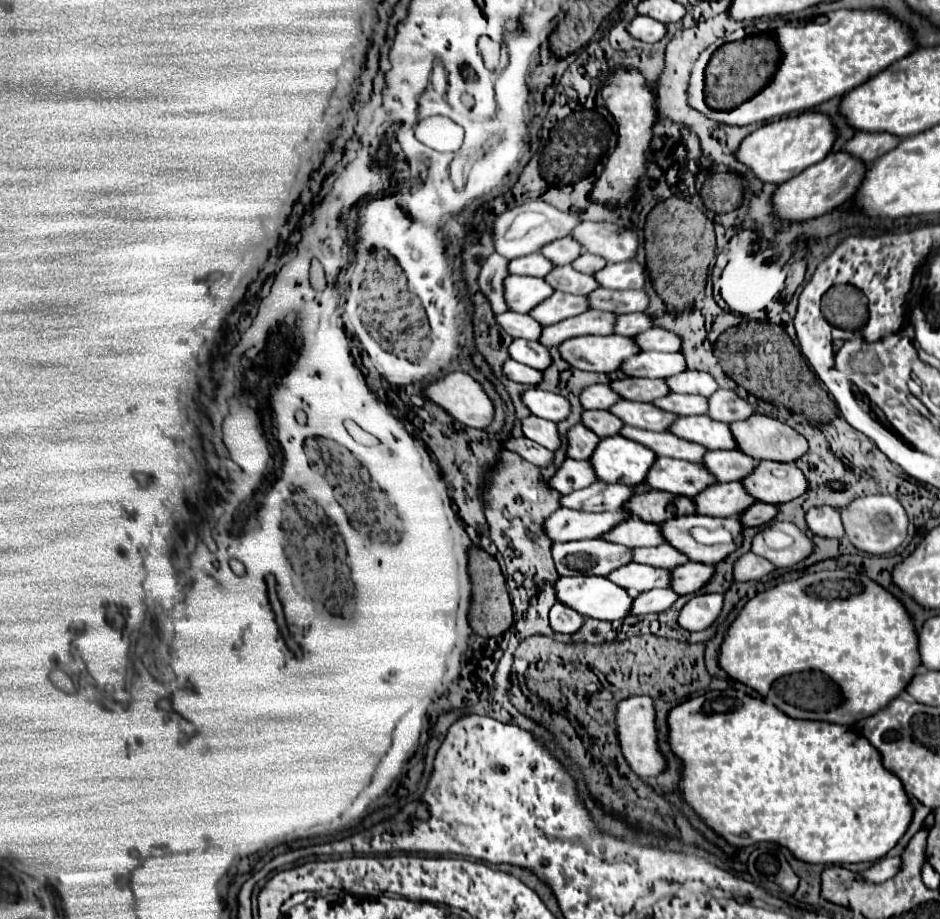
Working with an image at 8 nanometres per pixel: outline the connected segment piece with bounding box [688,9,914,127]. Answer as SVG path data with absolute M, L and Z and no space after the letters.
M840 9L822 17L780 21L778 25L772 23L766 33L776 41L780 53L784 55L778 63L774 79L758 95L754 95L754 99L742 103L742 107L736 107L734 111L710 111L702 101L702 89L698 91L698 87L690 87L690 107L708 115L708 119L714 119L716 123L734 127L804 113L832 97L842 97L914 49L912 31L886 11L878 9Z

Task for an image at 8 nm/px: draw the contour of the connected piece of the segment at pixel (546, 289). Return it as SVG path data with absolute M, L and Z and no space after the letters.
M508 275L504 281L504 299L510 311L527 314L542 299L550 297L554 289L538 277Z

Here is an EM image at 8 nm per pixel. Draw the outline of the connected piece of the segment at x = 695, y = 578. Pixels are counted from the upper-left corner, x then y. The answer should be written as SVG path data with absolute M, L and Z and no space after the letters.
M684 563L680 567L670 569L670 587L674 593L678 595L688 595L688 593L696 593L704 583L710 581L714 567L704 565L704 563Z

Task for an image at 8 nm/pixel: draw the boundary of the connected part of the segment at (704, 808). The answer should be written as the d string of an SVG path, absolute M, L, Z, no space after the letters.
M730 687L726 691L708 691L704 695L682 701L680 705L670 709L666 723L668 723L670 751L682 761L682 771L680 771L680 779L678 779L678 793L680 793L682 801L700 817L702 823L706 823L718 837L722 837L732 847L748 847L754 843L772 841L772 843L778 843L778 845L790 849L790 853L798 861L804 861L804 863L822 863L822 865L866 863L866 861L876 861L876 859L884 857L896 845L896 841L904 835L904 831L910 825L912 805L910 805L906 793L902 791L898 777L882 767L882 757L878 755L878 751L874 751L870 741L866 737L858 735L856 731L852 731L850 727L836 725L836 723L792 719L792 717L784 715L782 711L778 711L776 707L764 703L762 699L738 693L734 687Z

